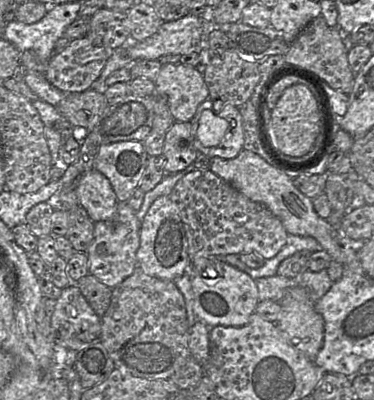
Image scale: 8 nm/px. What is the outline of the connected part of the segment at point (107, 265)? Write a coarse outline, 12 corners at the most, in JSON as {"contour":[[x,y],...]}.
{"contour":[[117,201],[94,223],[89,274],[113,289],[137,267],[141,222]]}

